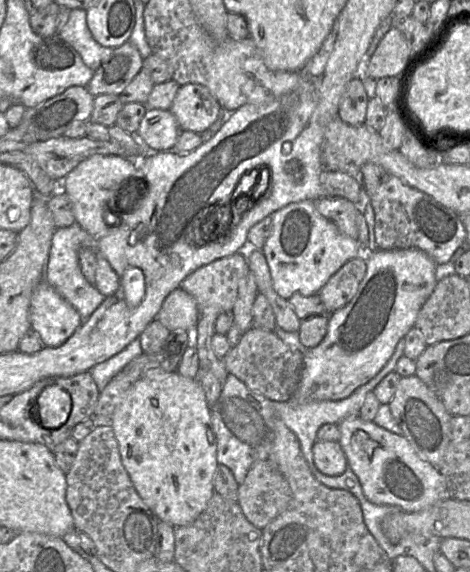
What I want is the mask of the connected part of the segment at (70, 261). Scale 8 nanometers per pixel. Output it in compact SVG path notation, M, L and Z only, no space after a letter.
M77 223L69 227L57 228L52 238L46 265L45 281L79 312L83 320L89 318L106 298L95 285L86 280L79 264L79 250L83 247L95 248L95 245L96 239Z

